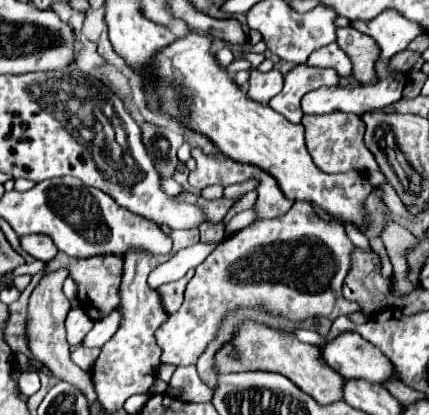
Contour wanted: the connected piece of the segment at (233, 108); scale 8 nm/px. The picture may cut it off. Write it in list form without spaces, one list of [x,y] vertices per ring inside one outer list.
[[[197,29],[191,37],[165,47],[155,59],[155,73],[159,75],[155,91],[151,93],[145,85],[149,103],[159,101],[159,111],[163,115],[171,115],[181,125],[207,135],[229,159],[235,159],[237,163],[251,163],[271,173],[287,199],[313,203],[331,217],[365,231],[369,223],[365,199],[373,189],[371,183],[363,179],[359,171],[345,171],[339,175],[319,171],[305,147],[303,125],[291,123],[269,105],[261,105],[241,93],[227,71],[217,65],[215,57],[209,53],[209,45],[209,31]]]

